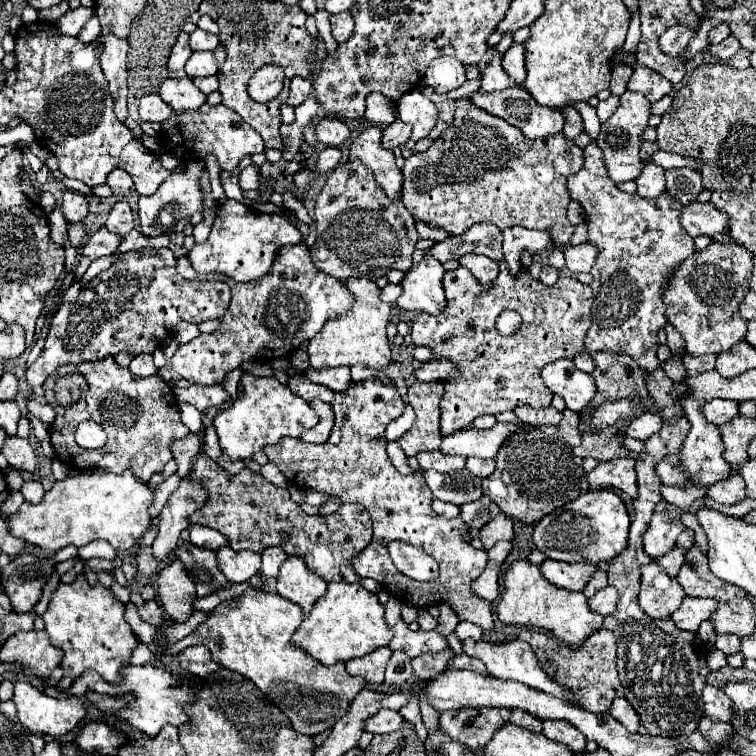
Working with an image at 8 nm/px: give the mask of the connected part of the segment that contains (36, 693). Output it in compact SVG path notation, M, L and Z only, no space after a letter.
M16 682L14 684L14 704L18 708L18 720L22 722L24 728L28 728L30 732L38 732L38 734L46 734L46 736L64 736L68 732L72 732L86 716L86 706L84 700L80 698L52 698L44 692L40 692L38 688L34 688L32 684L26 682Z

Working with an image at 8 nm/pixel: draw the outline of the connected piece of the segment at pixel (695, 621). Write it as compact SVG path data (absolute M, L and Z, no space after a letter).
M686 596L682 606L676 612L672 612L670 618L676 624L676 628L688 630L688 632L698 632L698 626L710 618L710 614L716 610L716 606L718 606L718 600Z

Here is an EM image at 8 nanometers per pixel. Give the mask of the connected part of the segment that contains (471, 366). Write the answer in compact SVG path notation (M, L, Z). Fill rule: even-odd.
M500 260L498 264L500 264L500 276L488 292L484 292L482 286L472 278L472 274L462 266L452 272L446 272L442 278L444 292L446 292L444 314L432 316L432 314L420 312L410 324L410 338L416 346L430 348L432 360L448 360L448 356L450 356L452 362L456 364L456 368L462 372L456 378L444 380L444 396L440 400L440 412L442 412L440 434L442 436L472 428L474 418L478 418L482 414L498 414L504 410L514 410L520 404L530 404L534 408L550 406L554 394L540 380L540 368L544 368L544 364L556 362L560 358L574 360L576 354L586 350L584 336L592 324L592 318L590 318L592 290L590 290L590 286L578 282L572 274L562 274L554 286L546 286L540 280L534 280L530 276L530 272L524 268L520 268L518 274L510 274L506 260ZM502 308L514 308L514 312L518 312L522 316L522 324L514 336L502 336L496 330L496 318L500 316Z

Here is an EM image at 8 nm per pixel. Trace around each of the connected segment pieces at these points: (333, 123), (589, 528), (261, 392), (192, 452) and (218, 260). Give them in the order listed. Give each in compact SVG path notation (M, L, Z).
M326 116L316 124L316 138L326 146L338 146L348 140L348 126L336 116Z
M594 490L538 520L534 526L534 544L552 560L598 564L612 560L612 556L628 546L628 528L630 518L620 496L612 490Z
M244 374L240 378L240 394L234 400L234 406L214 418L222 454L232 462L250 460L254 452L262 450L268 444L278 444L284 436L300 438L304 430L316 424L316 412L312 412L310 404L300 400L300 396L294 396L288 386L280 384L276 378L256 378L250 374Z
M188 434L180 440L174 440L170 444L170 450L174 454L174 460L178 464L176 468L176 474L178 476L186 476L190 472L190 466L194 462L194 458L200 454L200 438L196 434Z
M226 200L220 204L216 208L216 220L208 240L202 244L196 242L186 254L192 268L196 272L220 272L236 282L252 282L266 276L278 250L286 244L298 244L302 240L302 232L286 216L256 212L258 210L236 200Z

